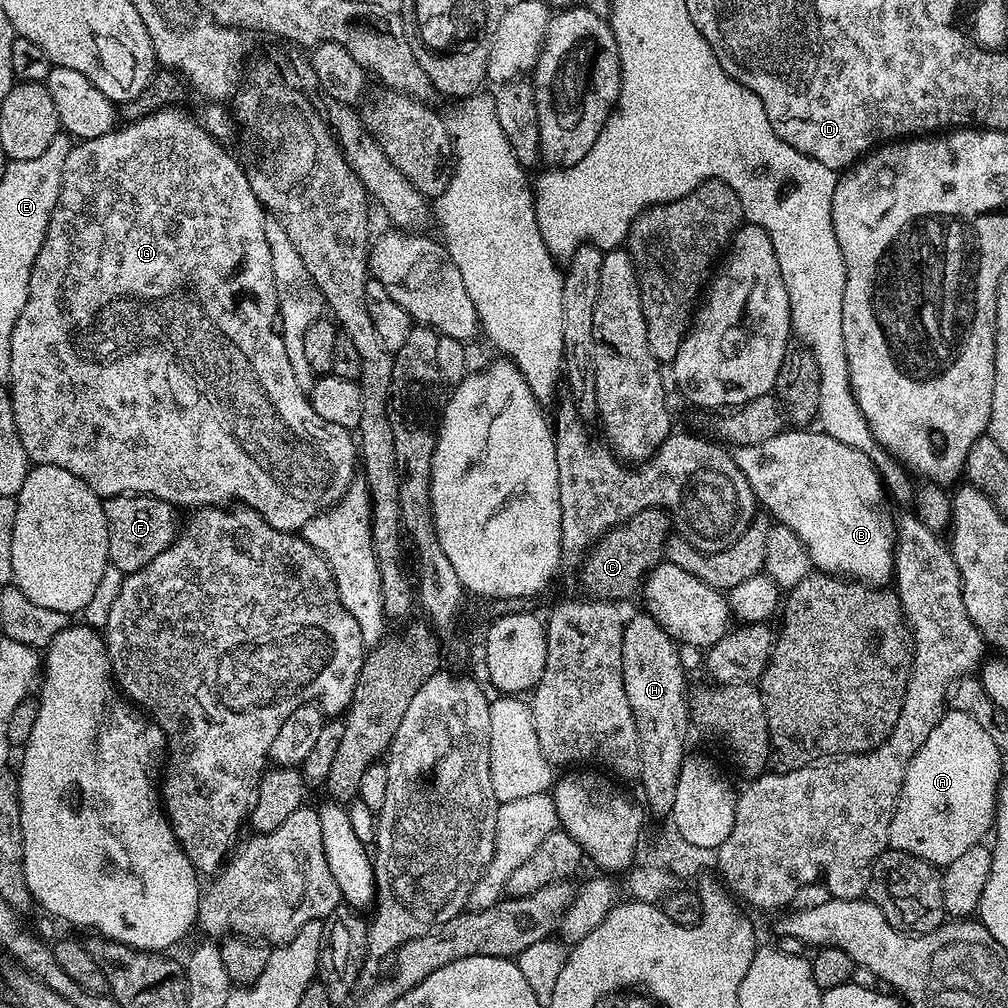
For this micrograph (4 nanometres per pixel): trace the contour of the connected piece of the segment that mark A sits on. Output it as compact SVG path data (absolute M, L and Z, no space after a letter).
M945 711L938 726L930 730L926 742L922 742L920 751L914 754L910 766L906 770L906 778L902 782L902 790L898 798L898 806L894 810L894 818L890 822L889 845L895 851L905 852L925 860L927 864L943 866L954 862L954 858L970 850L970 846L981 843L984 835L991 833L996 819L996 794L1000 791L1000 759L1002 753L999 746L990 738L970 714Z

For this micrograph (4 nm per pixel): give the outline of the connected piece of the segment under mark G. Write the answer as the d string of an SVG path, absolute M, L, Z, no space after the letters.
M169 106L152 112L148 116L142 116L139 120L117 126L111 132L102 134L102 138L90 138L73 143L70 154L66 158L66 166L62 170L62 183L58 202L50 214L50 222L46 230L46 238L36 255L36 261L30 274L30 290L26 298L26 306L22 306L22 314L18 314L18 322L14 322L14 334L10 338L10 395L12 397L12 413L18 430L18 438L26 450L29 461L33 465L49 464L50 466L62 466L70 470L78 478L88 482L90 490L94 490L97 496L107 498L110 496L153 496L164 500L170 505L195 510L209 506L228 506L235 502L245 508L252 508L274 530L283 532L299 533L318 513L325 512L346 494L346 490L352 481L358 476L358 444L353 433L342 426L334 426L334 422L326 422L326 418L318 418L314 414L312 403L308 400L305 389L298 386L298 378L294 378L294 370L290 366L290 358L286 358L286 346L284 339L280 337L278 324L278 293L276 279L274 278L274 266L270 266L270 242L266 242L266 215L260 199L254 194L254 190L248 181L245 165L240 165L230 153L224 149L225 145L216 137L206 131L195 115L187 116L179 112L179 107Z

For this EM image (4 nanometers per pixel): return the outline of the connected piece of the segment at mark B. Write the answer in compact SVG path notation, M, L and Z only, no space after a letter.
M785 430L779 432L774 438L769 438L766 442L755 444L754 446L742 446L736 448L734 455L738 470L746 474L746 480L754 490L759 507L768 512L772 512L771 519L778 524L785 524L794 534L798 534L800 541L806 546L808 556L812 559L813 565L821 572L830 572L833 576L851 577L853 580L859 580L863 583L873 586L884 586L893 579L894 576L894 520L888 517L880 509L880 503L886 500L886 488L880 479L880 473L870 457L862 454L862 450L854 450L854 446L846 446L846 442L838 442L835 434L828 436L824 432L808 432L812 430Z

